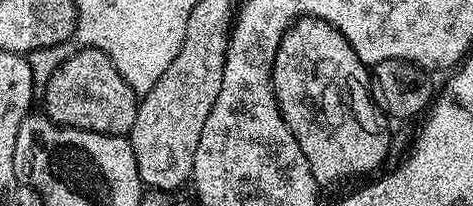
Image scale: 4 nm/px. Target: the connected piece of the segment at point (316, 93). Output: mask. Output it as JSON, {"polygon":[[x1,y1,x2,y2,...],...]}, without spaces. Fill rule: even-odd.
{"polygon":[[300,19,283,35,271,83,281,116,301,144,320,187,335,186,358,174,374,175,391,150,389,118,372,98,365,81,368,74,349,40,323,19]]}

